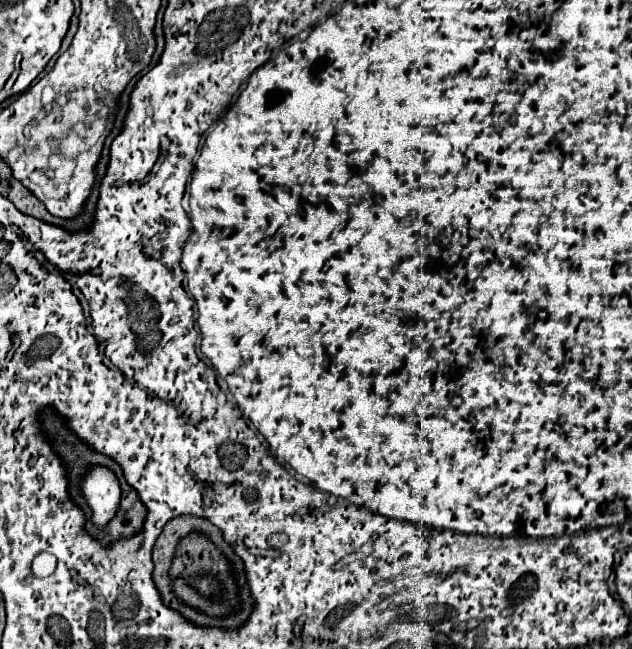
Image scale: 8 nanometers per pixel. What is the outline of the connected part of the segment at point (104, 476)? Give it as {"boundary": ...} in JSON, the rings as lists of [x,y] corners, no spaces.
{"boundary":[[[93,468],[83,482],[83,496],[93,510],[93,524],[105,526],[115,516],[121,500],[117,476],[107,468]]]}

